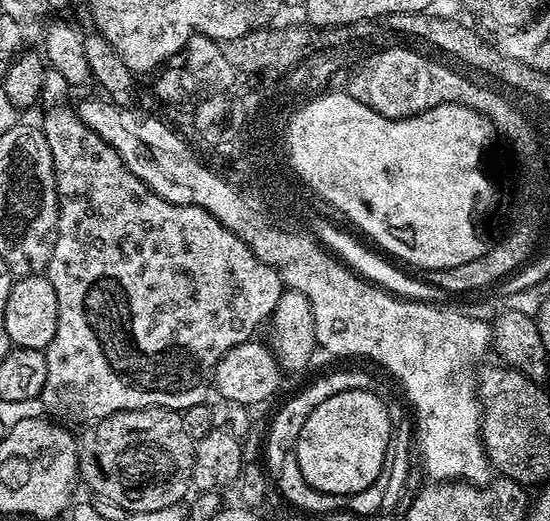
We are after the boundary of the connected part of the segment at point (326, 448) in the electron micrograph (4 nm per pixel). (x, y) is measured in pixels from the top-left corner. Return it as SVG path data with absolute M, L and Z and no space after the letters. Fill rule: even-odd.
M373 390L336 393L336 397L328 397L312 409L292 448L308 485L324 494L352 496L380 477L388 463L392 430L390 411L385 401L374 394Z

